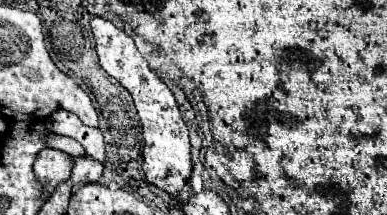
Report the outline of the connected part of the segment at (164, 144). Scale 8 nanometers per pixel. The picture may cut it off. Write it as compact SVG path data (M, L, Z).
M92 17L90 27L94 33L96 53L100 57L102 69L130 91L136 111L142 113L142 135L144 135L142 155L144 155L144 173L148 183L156 185L168 195L178 195L180 189L186 185L188 177L192 175L192 157L190 157L188 127L182 121L172 91L150 71L148 63L138 53L132 37L128 37L122 29L114 27L114 23L102 17Z

